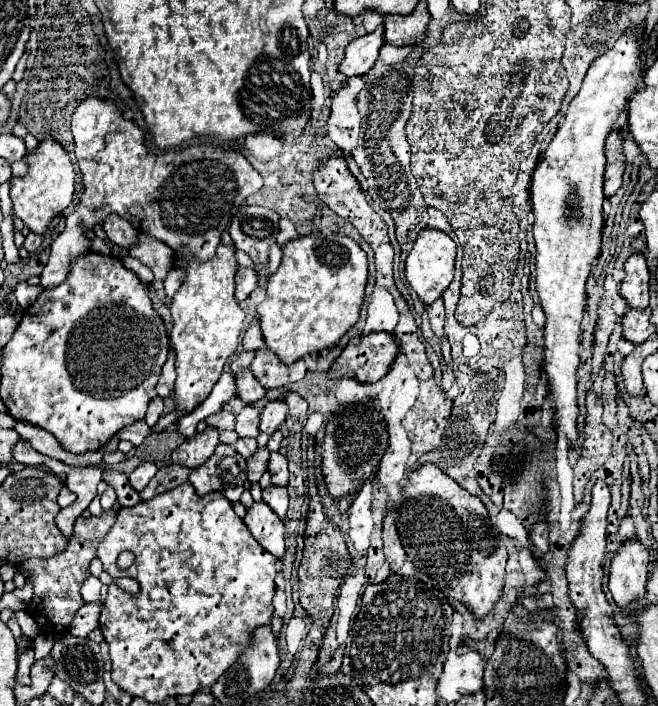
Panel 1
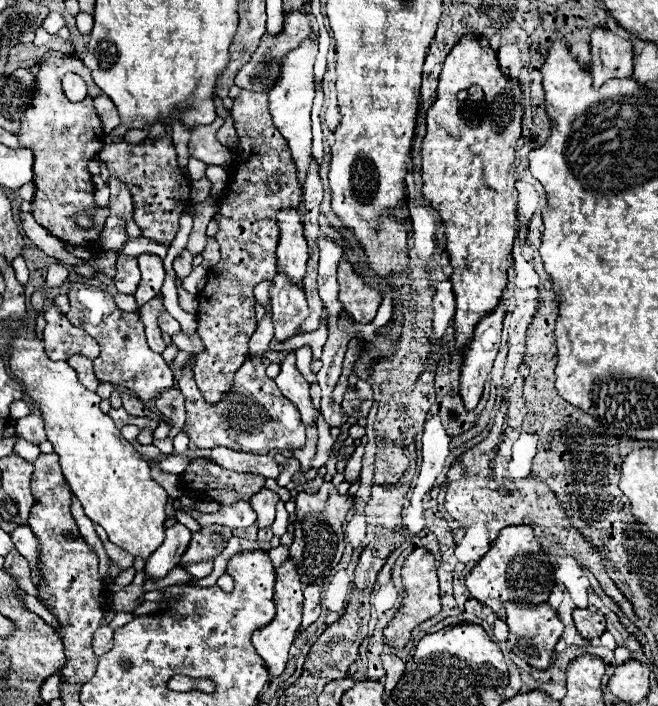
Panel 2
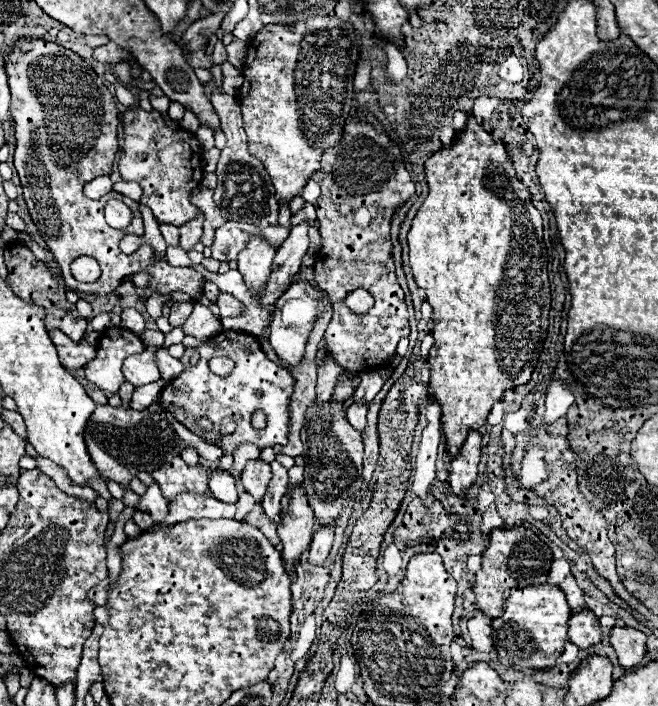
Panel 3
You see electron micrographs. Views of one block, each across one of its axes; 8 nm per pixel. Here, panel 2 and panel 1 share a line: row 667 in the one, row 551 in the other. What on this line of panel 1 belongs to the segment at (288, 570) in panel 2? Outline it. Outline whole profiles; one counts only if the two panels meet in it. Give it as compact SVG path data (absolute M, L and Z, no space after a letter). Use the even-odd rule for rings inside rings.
M254 502L252 508L248 508L248 514L244 518L248 530L256 538L256 542L270 552L274 558L282 560L286 554L284 548L284 524L282 520L268 508L264 502Z

